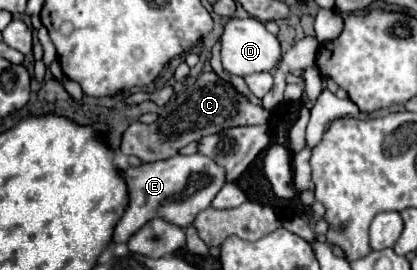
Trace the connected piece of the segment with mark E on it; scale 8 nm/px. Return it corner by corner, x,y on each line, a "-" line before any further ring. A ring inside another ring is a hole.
203,154
193,156
173,156
169,160
153,162
153,164
141,164
139,168
129,168
123,172
129,188
129,208
125,216
119,220
113,242
127,242
145,222
153,218
165,218
167,222
173,222
181,228
189,226
195,216
209,208
213,202
213,196
225,186
225,168
221,168
215,160
209,160

